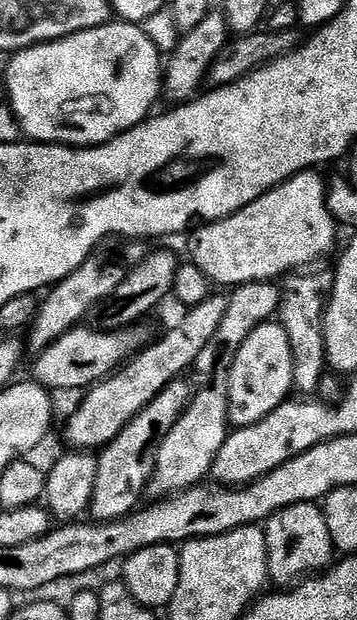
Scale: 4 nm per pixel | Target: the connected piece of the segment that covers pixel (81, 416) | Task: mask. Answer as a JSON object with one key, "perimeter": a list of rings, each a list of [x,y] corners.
{"perimeter":[[[222,292],[211,293],[200,304],[189,307],[185,311],[186,314],[162,339],[151,341],[146,349],[134,355],[125,366],[121,367],[113,376],[89,387],[85,391],[82,403],[78,406],[78,411],[71,416],[66,422],[66,438],[71,442],[73,449],[78,452],[98,452],[103,446],[109,444],[112,440],[116,440],[116,436],[120,436],[120,432],[128,424],[128,420],[132,420],[138,415],[142,409],[152,400],[156,400],[156,396],[160,392],[164,392],[164,388],[168,384],[172,384],[177,378],[183,377],[193,367],[196,356],[200,356],[200,352],[208,345],[208,340],[212,340],[212,336],[216,332],[216,328],[220,328],[220,323],[224,321],[224,312],[228,312],[228,297]]]}

